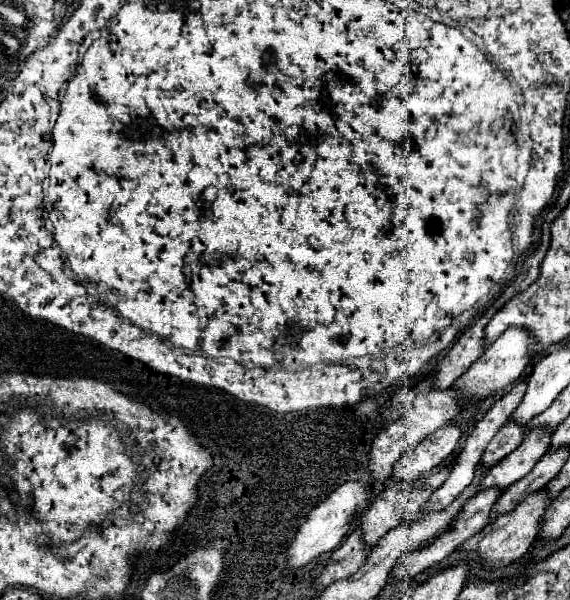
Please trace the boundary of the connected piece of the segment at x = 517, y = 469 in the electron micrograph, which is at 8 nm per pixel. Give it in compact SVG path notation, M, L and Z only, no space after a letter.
M537 428L537 432L529 432L513 454L505 456L489 470L489 474L483 478L479 488L489 488L489 486L509 488L515 480L523 478L533 468L533 464L537 464L537 460L541 460L541 456L547 452L551 444L551 434L553 432L545 428Z

